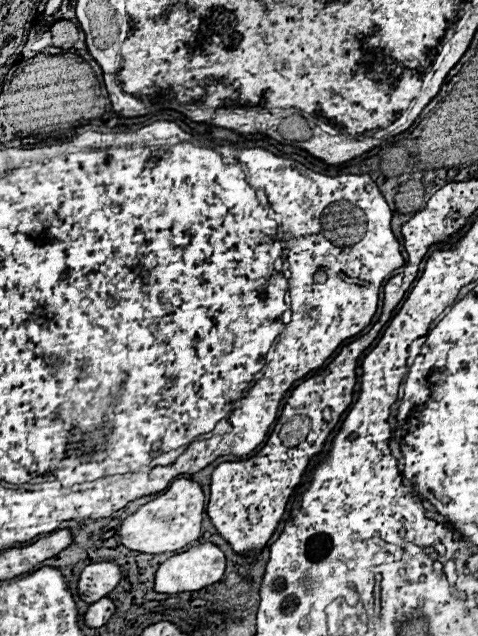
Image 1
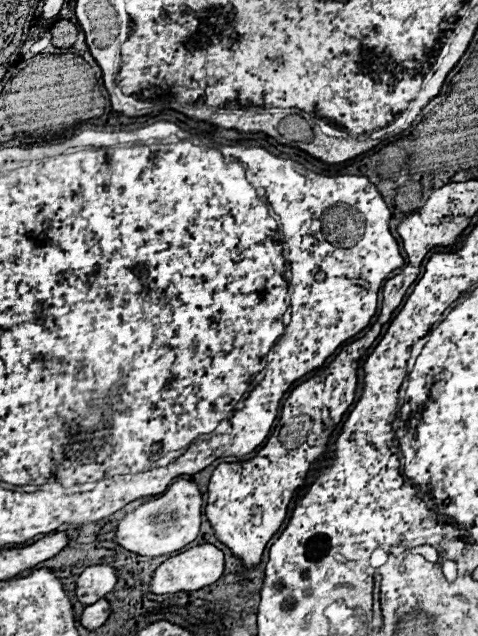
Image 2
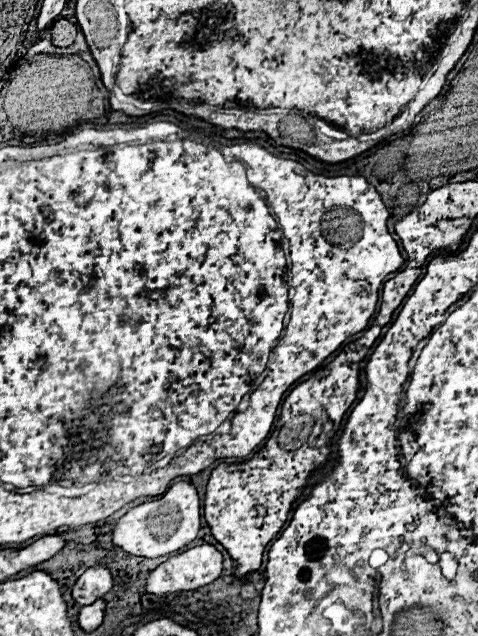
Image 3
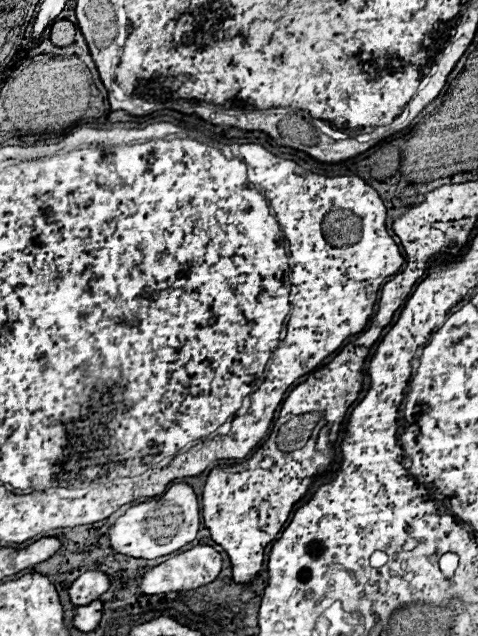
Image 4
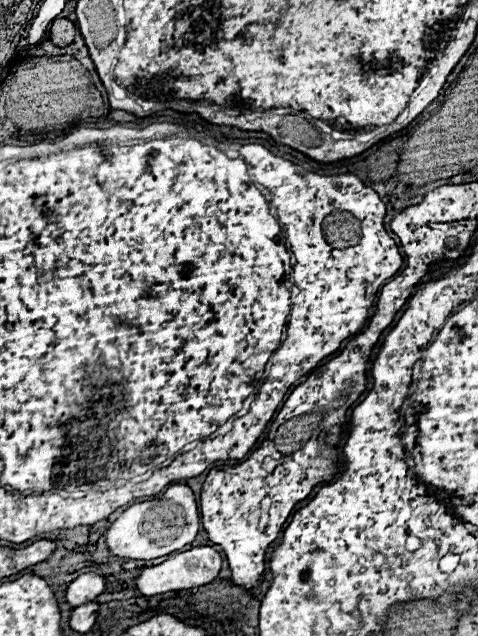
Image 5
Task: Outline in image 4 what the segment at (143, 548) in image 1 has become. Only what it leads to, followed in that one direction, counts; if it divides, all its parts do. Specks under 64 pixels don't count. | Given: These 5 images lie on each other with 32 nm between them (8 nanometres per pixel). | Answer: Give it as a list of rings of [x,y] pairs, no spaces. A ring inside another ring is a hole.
[[[172,484],[160,496],[160,500],[142,502],[128,508],[108,530],[108,540],[110,548],[116,554],[152,560],[190,544],[196,538],[198,530],[200,530],[200,510],[194,490],[188,484]]]

